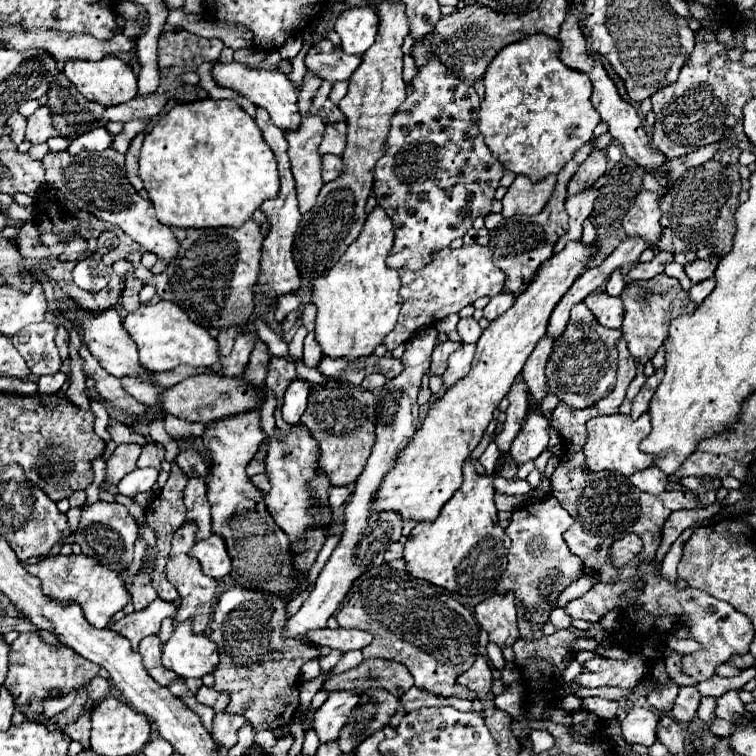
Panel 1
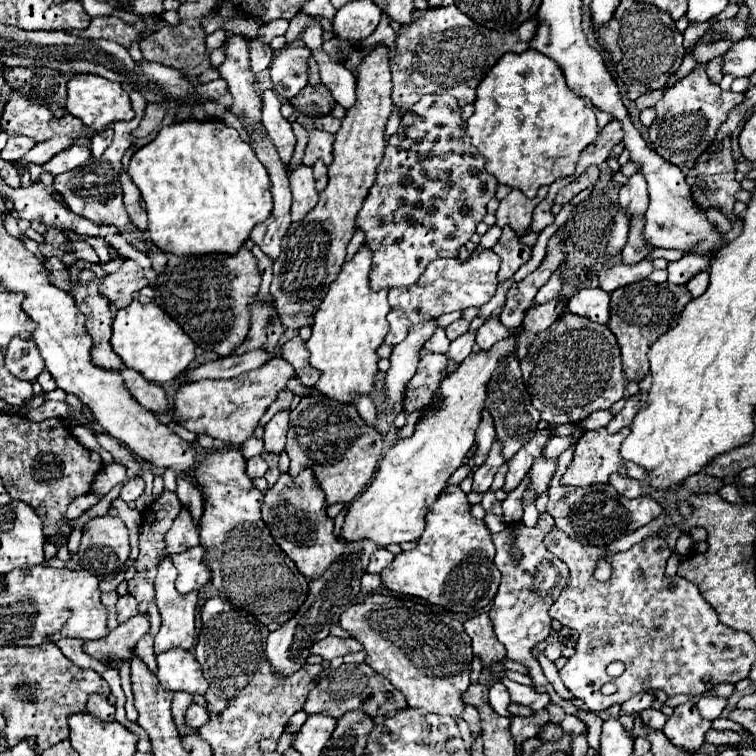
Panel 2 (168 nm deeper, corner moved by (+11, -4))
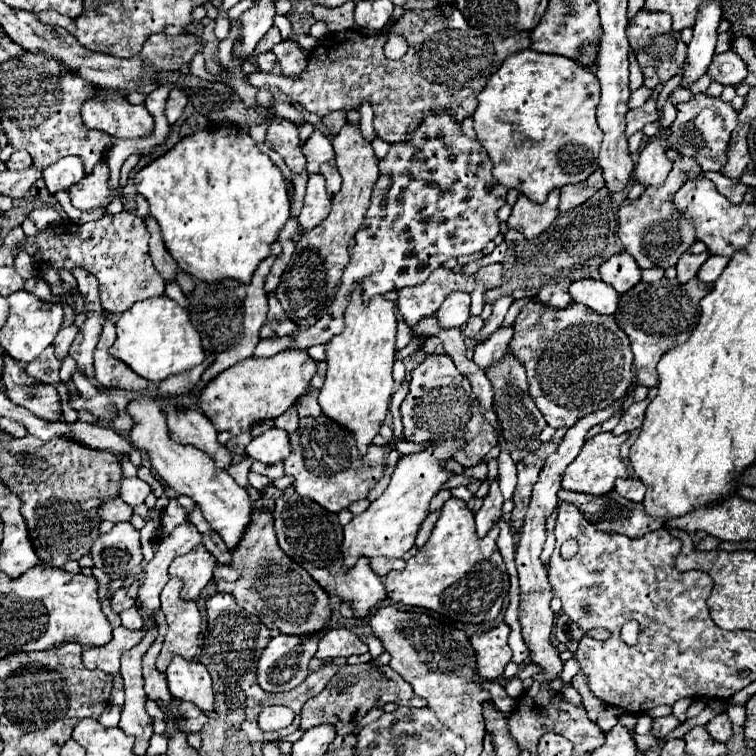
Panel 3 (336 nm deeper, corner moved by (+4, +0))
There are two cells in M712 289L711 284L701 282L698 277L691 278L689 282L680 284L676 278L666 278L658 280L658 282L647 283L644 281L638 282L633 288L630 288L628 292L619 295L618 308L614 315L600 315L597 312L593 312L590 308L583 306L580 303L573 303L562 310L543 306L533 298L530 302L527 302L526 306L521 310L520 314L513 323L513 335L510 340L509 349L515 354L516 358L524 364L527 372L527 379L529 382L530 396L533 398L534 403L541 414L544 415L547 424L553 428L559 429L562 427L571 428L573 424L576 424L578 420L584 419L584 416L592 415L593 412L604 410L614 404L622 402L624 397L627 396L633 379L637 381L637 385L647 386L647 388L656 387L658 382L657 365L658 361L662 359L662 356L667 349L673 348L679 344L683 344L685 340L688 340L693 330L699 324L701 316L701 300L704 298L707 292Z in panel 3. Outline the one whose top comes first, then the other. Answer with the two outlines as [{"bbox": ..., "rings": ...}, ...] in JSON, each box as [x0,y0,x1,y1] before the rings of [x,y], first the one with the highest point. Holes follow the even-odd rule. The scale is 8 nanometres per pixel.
[{"bbox":[614,277,712,387],"rings":[[[698,277],[680,284],[676,278],[666,278],[658,282],[638,282],[628,292],[619,295],[618,308],[614,319],[630,340],[633,352],[633,377],[637,385],[656,387],[658,382],[658,361],[667,349],[683,344],[699,324],[701,300],[712,289],[711,284],[701,282]]]},{"bbox":[509,298,633,428],"rings":[[[533,298],[527,302],[513,323],[509,349],[524,364],[530,396],[547,424],[553,428],[571,428],[584,416],[622,402],[633,384],[633,352],[626,333],[616,324],[614,315],[600,315],[580,303],[562,310],[543,306]]]}]

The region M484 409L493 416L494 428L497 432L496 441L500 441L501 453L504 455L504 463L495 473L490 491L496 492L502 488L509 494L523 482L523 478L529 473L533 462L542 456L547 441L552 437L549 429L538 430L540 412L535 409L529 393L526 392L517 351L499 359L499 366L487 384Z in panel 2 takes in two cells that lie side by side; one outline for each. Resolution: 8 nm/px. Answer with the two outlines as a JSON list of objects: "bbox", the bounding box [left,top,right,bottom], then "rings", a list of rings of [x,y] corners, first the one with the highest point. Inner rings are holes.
[{"bbox":[484,351,540,492],"rings":[[[517,351],[499,359],[499,366],[497,366],[487,384],[484,409],[493,416],[494,428],[497,432],[496,441],[500,441],[501,453],[504,455],[504,463],[495,473],[494,482],[490,489],[490,491],[496,492],[504,486],[509,460],[535,437],[536,432],[538,432],[537,424],[540,422],[540,412],[535,409],[533,403],[531,403],[529,393],[526,392]]]},{"bbox":[502,429,552,494],"rings":[[[549,429],[538,430],[535,437],[526,446],[519,449],[517,454],[509,460],[508,471],[506,472],[504,486],[502,488],[507,494],[513,492],[523,482],[523,478],[529,473],[535,459],[542,456],[545,445],[547,445],[547,441],[551,437],[552,434]]]}]

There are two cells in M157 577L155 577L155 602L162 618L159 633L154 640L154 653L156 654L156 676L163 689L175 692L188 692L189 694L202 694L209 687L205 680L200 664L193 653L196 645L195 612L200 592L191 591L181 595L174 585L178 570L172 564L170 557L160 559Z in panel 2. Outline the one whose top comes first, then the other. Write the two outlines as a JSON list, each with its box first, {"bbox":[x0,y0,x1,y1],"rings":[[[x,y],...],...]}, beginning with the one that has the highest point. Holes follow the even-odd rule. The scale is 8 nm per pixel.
[{"bbox":[154,557,200,655],"rings":[[[170,557],[160,559],[156,576],[154,582],[155,602],[161,615],[162,623],[159,633],[154,640],[154,653],[158,655],[176,648],[193,651],[197,641],[195,634],[195,612],[200,592],[191,591],[189,594],[184,595],[177,592],[174,582],[178,576],[178,570],[172,564]]]},{"bbox":[156,648,209,695],"rings":[[[180,648],[167,650],[156,655],[156,663],[156,676],[165,690],[204,695],[209,687],[193,651]]]}]

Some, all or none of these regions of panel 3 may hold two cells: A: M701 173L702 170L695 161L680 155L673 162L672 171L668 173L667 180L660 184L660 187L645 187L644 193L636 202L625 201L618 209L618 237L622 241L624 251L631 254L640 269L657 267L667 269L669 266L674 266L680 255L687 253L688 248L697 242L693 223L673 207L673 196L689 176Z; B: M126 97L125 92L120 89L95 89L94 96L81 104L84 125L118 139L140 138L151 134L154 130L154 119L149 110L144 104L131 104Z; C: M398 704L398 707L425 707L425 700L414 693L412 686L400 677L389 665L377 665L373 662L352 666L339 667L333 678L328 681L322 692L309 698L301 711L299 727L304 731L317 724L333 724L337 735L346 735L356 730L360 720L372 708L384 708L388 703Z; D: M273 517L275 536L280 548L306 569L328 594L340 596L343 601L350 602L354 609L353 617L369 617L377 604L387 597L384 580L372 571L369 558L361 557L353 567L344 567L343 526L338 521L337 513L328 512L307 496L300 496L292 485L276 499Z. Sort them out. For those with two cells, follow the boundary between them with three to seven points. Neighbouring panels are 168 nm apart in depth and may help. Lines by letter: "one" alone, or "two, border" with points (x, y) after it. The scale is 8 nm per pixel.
A: one
B: one
C: one
D: one

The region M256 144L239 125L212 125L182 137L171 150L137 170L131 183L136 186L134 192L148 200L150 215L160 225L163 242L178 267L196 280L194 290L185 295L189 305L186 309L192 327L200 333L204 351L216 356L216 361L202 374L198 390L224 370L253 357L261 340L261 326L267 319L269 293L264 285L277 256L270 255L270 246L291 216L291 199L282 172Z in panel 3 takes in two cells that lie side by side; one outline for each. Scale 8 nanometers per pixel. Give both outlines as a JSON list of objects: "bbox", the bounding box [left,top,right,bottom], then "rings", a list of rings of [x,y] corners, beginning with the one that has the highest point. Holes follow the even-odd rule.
[{"bbox":[131,123,291,283],"rings":[[[221,123],[221,125],[217,126],[212,125],[209,129],[199,130],[194,132],[194,134],[182,137],[180,142],[171,150],[168,150],[168,152],[152,160],[148,166],[144,166],[144,168],[140,168],[134,173],[131,186],[136,186],[136,189],[133,189],[134,192],[142,194],[148,200],[150,215],[156,218],[158,225],[160,225],[163,242],[168,252],[176,260],[181,271],[192,275],[195,280],[200,279],[203,282],[218,283],[223,278],[233,278],[248,283],[254,271],[256,271],[258,263],[270,255],[271,244],[277,241],[280,229],[283,228],[284,223],[291,216],[291,199],[289,199],[287,192],[287,181],[278,166],[274,164],[269,156],[264,155],[256,144],[256,141],[239,125],[229,123]]]},{"bbox":[185,255,277,390],"rings":[[[269,255],[258,263],[248,283],[233,278],[223,278],[218,283],[195,281],[192,292],[185,295],[189,319],[192,327],[200,333],[205,352],[216,356],[215,362],[201,376],[198,390],[209,384],[210,380],[242,360],[253,357],[254,349],[261,340],[260,329],[267,319],[268,295],[264,289],[265,280],[277,255]]]}]

